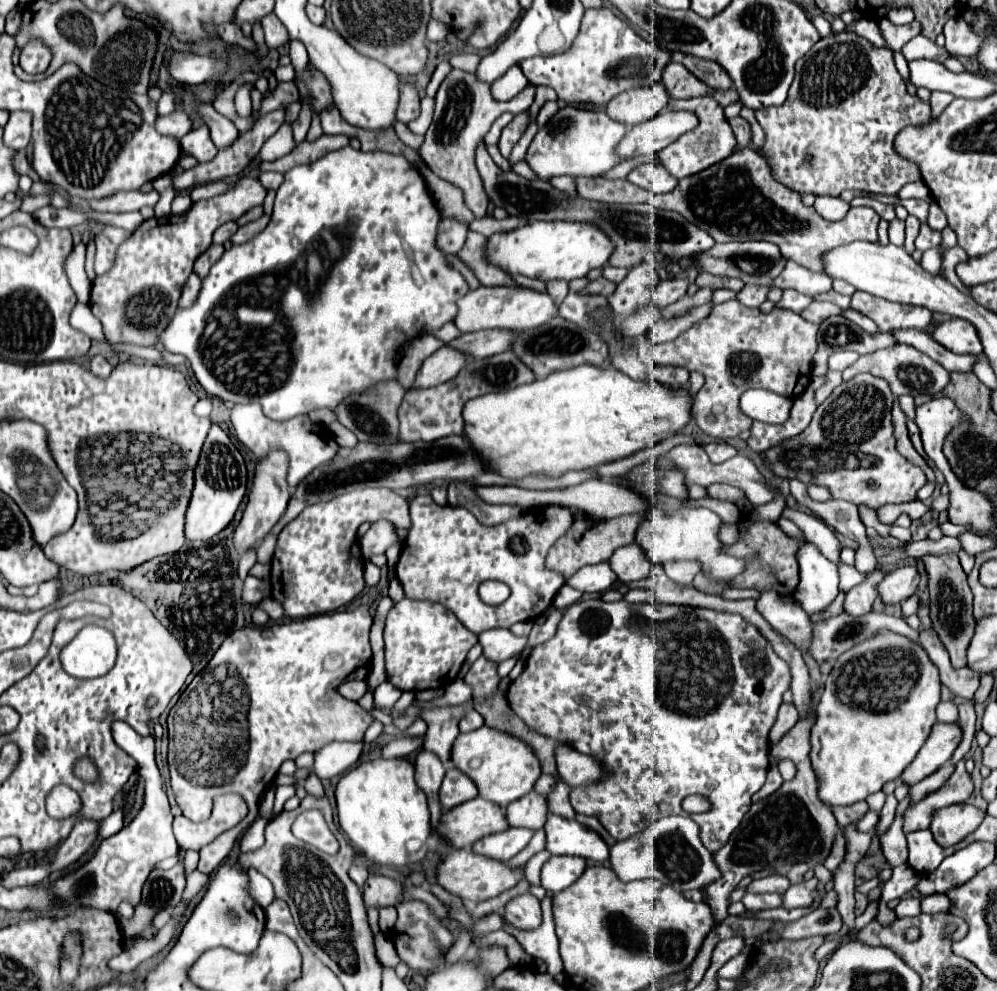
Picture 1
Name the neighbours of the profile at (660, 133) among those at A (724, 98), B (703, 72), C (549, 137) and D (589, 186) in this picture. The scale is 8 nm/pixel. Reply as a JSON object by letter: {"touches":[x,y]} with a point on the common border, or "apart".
{"A":"apart","B":"apart","C":{"touches":[619,143]},"D":"apart"}

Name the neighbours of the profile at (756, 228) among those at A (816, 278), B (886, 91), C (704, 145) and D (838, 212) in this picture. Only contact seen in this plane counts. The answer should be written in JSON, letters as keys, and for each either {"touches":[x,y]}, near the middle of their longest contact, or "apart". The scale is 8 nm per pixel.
{"A":{"touches":[803,265]},"B":{"touches":[765,159]},"C":{"touches":[708,166]},"D":{"touches":[827,219]}}

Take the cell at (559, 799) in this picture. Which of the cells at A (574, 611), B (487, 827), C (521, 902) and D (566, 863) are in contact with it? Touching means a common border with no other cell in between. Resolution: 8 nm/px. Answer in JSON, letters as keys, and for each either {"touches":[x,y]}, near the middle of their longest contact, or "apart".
{"A":{"touches":[571,802]},"B":"apart","C":"apart","D":"apart"}

